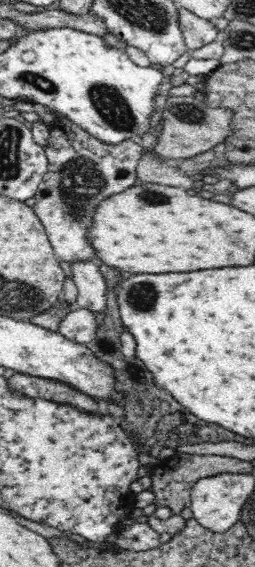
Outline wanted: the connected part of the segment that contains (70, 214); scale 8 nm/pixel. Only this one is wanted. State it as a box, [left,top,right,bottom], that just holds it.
[32,118,143,261]

